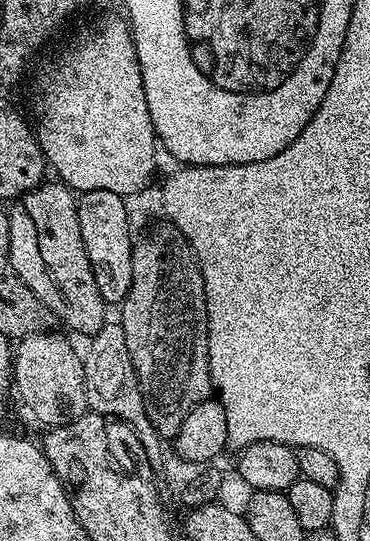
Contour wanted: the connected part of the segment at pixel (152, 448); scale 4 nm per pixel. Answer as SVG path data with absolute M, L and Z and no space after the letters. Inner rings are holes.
M108 321L92 336L89 351L84 354L84 373L86 381L86 401L88 408L95 413L105 415L128 424L137 439L141 441L149 465L155 473L164 468L166 456L163 453L163 440L145 413L145 401L140 391L139 379L133 369L132 357L125 344L125 333L122 322Z

